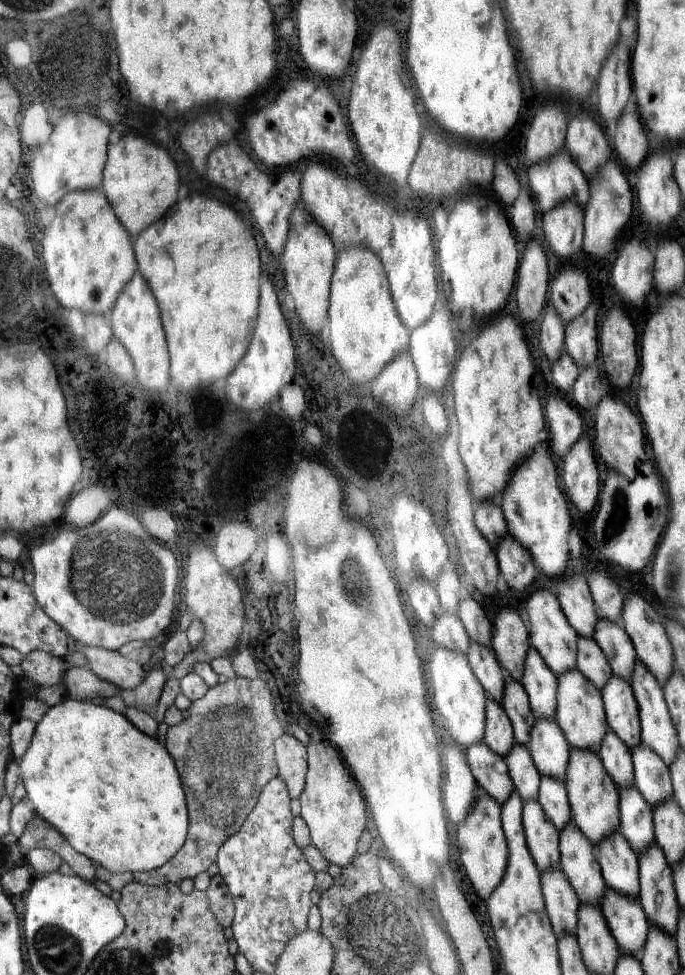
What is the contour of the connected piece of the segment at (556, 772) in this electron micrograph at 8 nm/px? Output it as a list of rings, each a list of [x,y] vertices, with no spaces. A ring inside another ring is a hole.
[[[535,718],[527,742],[528,752],[540,774],[566,781],[570,746],[555,718]]]

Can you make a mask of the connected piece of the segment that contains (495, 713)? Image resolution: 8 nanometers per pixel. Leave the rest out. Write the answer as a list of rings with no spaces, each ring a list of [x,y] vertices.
[[[492,698],[486,700],[486,724],[483,742],[498,756],[506,757],[516,743],[513,726],[502,704]]]

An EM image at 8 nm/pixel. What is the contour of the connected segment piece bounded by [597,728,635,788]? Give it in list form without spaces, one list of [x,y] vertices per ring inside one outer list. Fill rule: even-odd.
[[[608,728],[602,738],[597,754],[619,788],[635,784],[630,748],[612,732],[612,728]]]

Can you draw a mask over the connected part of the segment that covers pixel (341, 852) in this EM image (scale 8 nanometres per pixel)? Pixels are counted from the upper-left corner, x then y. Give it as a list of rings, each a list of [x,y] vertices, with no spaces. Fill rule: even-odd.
[[[312,742],[307,746],[305,787],[298,799],[301,802],[301,817],[308,825],[312,844],[330,864],[348,866],[357,854],[356,844],[364,828],[370,826],[366,815],[368,806],[361,786],[330,742]]]

